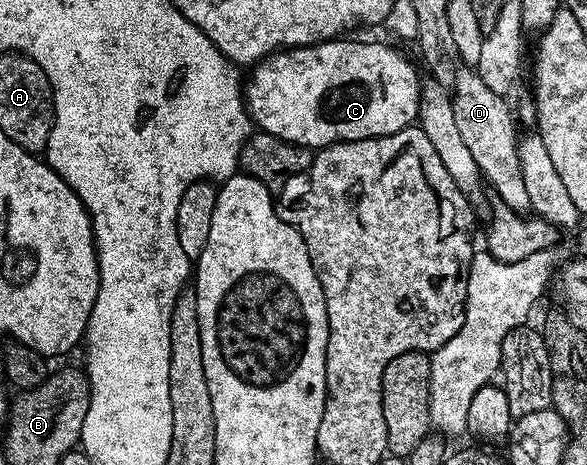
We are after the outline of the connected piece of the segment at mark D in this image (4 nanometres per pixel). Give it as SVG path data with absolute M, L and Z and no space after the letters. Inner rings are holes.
M459 69L455 72L453 102L457 117L457 130L469 153L473 153L473 161L477 161L482 178L499 194L498 202L509 209L523 213L530 208L529 192L525 190L525 180L521 177L521 161L519 160L519 144L515 127L517 119L507 108L508 100L504 96L493 93L487 88L485 81L471 69Z

